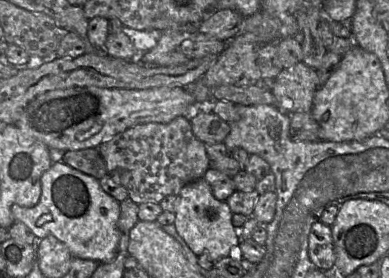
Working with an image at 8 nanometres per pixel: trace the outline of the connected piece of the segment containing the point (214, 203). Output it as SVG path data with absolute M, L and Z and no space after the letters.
M206 179L192 181L185 185L178 194L174 226L189 248L197 255L206 255L212 262L231 257L239 260L237 248L240 233L232 222L233 213L226 202L217 200Z

